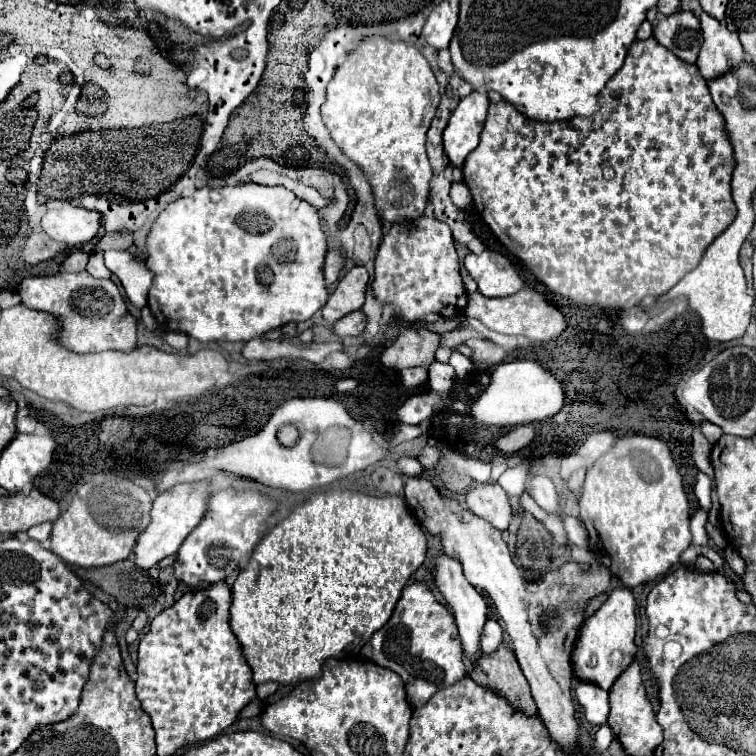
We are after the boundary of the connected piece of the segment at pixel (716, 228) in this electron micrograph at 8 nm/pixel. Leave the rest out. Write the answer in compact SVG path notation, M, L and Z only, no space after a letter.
M647 38L633 42L623 68L605 84L603 92L599 94L597 114L571 118L567 122L537 122L519 114L505 100L501 100L499 104L491 104L485 128L481 132L481 142L465 160L463 180L469 186L475 206L493 230L493 234L511 254L521 258L549 290L577 304L597 304L605 308L627 310L637 306L645 296L661 296L669 288L673 288L687 272L691 272L699 264L705 248L733 222L737 214L731 194L733 170L735 154L731 148L731 140L727 140L723 114L719 114L711 100L707 80L699 76L699 68L695 64L679 60L673 52L667 52L667 48L663 48L655 38Z

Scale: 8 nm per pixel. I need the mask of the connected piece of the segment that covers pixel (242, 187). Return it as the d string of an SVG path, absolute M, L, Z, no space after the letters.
M249 182L249 184L239 184L239 186L227 188L227 194L223 194L219 198L213 196L211 188L199 188L199 190L195 190L195 194L183 196L183 198L171 202L159 214L159 218L153 222L153 226L147 234L145 266L153 272L153 284L149 290L149 308L151 308L151 312L157 318L161 328L167 328L169 320L171 320L171 330L185 332L187 336L193 336L199 342L247 342L255 336L262 336L273 328L285 326L290 322L306 321L327 302L327 288L325 288L325 280L323 280L325 252L327 252L327 240L325 240L325 232L319 224L317 210L311 204L307 204L305 200L297 198L287 188L283 188L283 186L261 186L261 184Z

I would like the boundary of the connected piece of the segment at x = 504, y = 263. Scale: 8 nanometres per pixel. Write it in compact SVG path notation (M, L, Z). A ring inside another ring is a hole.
M485 250L481 254L467 254L463 264L483 296L511 296L525 286L513 264L499 252Z

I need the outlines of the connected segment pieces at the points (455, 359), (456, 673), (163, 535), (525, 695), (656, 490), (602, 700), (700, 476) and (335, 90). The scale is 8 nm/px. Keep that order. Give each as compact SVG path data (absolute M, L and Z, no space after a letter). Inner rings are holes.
M453 352L453 354L451 354L449 364L455 368L455 372L457 372L457 376L459 376L459 378L467 376L467 374L473 370L473 362L471 362L467 356L459 354L459 352Z
M411 582L403 588L393 616L381 630L371 636L371 640L363 646L361 654L371 662L401 674L407 686L407 700L413 708L421 708L435 692L467 676L455 618L451 616L449 608L435 598L425 582ZM399 650L407 652L399 654Z
M193 482L193 484L179 484L173 486L169 492L155 498L151 508L151 524L139 534L139 540L133 548L133 560L135 566L149 570L159 560L177 554L181 542L187 538L187 534L201 522L205 510L207 510L207 498L209 498L209 486L207 482Z
M503 644L495 654L481 656L473 678L485 688L503 696L515 710L525 716L537 716L537 706L531 696L527 678L523 676L515 654Z
M625 434L617 438L613 448L587 470L579 498L579 516L589 532L591 552L627 588L665 576L691 544L689 500L671 450L661 438L643 434Z
M581 682L575 688L575 696L579 704L585 708L585 718L591 724L601 726L607 722L607 714L609 714L609 692L607 690L591 682Z
M697 472L695 496L697 496L697 500L699 500L699 504L701 504L703 510L711 508L711 480L703 472Z
M383 36L365 38L349 54L349 58L337 68L333 80L327 86L327 96L321 106L321 118L331 134L331 140L341 152L357 162L365 170L367 182L373 188L375 208L381 220L389 224L411 226L415 218L421 218L429 202L431 166L425 154L425 136L439 104L439 84L423 58L423 54L405 42L391 42Z

